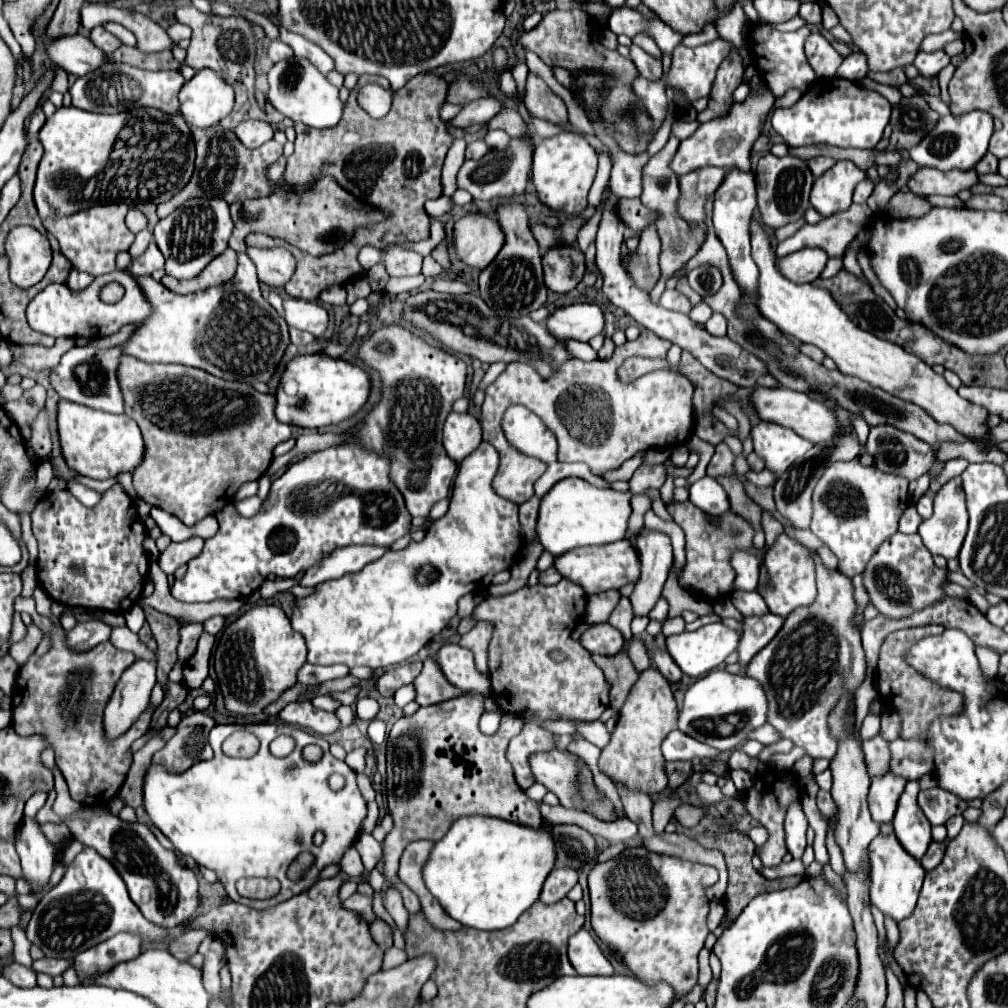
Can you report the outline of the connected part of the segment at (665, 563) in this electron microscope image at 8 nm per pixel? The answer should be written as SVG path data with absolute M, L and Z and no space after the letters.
M644 529L634 537L634 545L640 555L642 575L630 595L636 615L648 615L662 595L664 581L672 567L670 537L662 531Z

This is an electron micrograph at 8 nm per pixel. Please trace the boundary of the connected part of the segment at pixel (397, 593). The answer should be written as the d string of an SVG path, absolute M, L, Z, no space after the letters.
M482 441L478 449L460 463L448 513L428 529L420 543L412 541L402 551L388 551L380 559L368 563L362 571L320 583L314 595L298 599L298 607L292 615L292 627L306 639L308 663L344 663L348 667L366 665L372 669L398 665L414 657L434 635L438 635L448 625L448 621L456 615L456 603L460 597L468 593L484 593L492 575L510 569L514 561L518 561L524 547L518 505L494 491L492 479L496 477L498 465L498 451L490 443Z

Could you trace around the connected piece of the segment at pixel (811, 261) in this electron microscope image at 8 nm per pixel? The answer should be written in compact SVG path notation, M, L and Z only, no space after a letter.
M818 247L800 249L778 261L780 271L794 283L812 283L820 277L828 261L828 253Z

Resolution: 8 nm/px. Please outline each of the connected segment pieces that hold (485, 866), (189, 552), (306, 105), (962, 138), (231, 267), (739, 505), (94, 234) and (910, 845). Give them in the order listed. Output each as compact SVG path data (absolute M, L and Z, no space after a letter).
M470 815L456 819L444 839L434 843L422 877L452 919L466 927L498 931L516 923L538 899L542 883L554 867L554 857L556 851L548 831Z
M198 537L188 539L184 543L170 543L170 547L160 553L158 565L166 575L172 575L180 565L186 565L190 559L200 555L202 547L204 547L204 539Z
M292 55L292 59L284 59L274 63L268 71L268 101L288 119L302 121L304 125L316 129L336 127L344 115L346 103L338 95L338 87L332 85L308 59Z
M970 111L964 115L946 115L940 117L936 127L920 141L916 147L908 149L908 155L912 161L916 161L922 167L936 167L942 171L950 169L974 169L974 165L984 157L988 151L988 141L994 133L994 119L990 113L984 111Z
M228 247L228 251L212 259L212 263L204 267L204 271L196 275L196 279L172 279L170 275L164 275L162 285L166 285L174 293L194 293L226 283L228 279L234 277L234 273L236 273L236 251Z
M720 477L718 479L722 483L722 487L726 489L728 497L730 497L730 509L740 515L746 517L750 521L750 525L754 527L754 547L762 549L764 547L764 531L762 531L762 517L760 517L760 507L746 495L742 483L738 479L732 477Z
M94 205L76 215L48 217L42 223L46 231L58 239L62 253L72 261L74 269L90 275L102 275L116 269L114 265L118 251L128 251L135 239L135 234L124 223L126 211L128 205Z
M908 781L904 787L904 793L898 801L898 809L894 815L894 835L898 837L900 845L916 859L920 859L926 853L926 847L930 845L930 823L926 815L920 811L916 803L918 795L918 781Z

